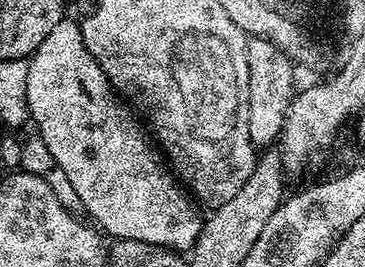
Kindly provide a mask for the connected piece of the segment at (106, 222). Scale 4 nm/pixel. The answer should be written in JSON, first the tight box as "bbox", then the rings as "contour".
{"bbox":[26,16,201,251],"contour":[[[65,16],[61,22],[54,24],[50,36],[46,36],[42,44],[38,44],[31,58],[27,59],[27,64],[29,75],[26,81],[26,100],[31,125],[36,125],[35,133],[45,141],[46,147],[60,166],[62,178],[68,181],[67,189],[77,194],[79,205],[85,210],[83,213],[109,239],[133,238],[146,240],[146,244],[164,246],[168,250],[191,251],[200,235],[201,211],[190,197],[189,191],[177,181],[173,171],[162,161],[157,147],[148,143],[148,138],[144,135],[145,127],[125,105],[121,95],[113,90],[112,82],[106,72],[102,72],[98,60],[90,56],[80,31],[80,22],[71,22],[71,17]]]}

